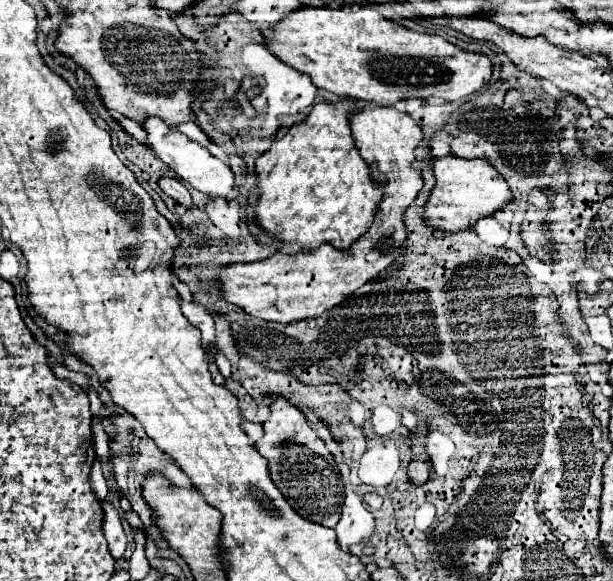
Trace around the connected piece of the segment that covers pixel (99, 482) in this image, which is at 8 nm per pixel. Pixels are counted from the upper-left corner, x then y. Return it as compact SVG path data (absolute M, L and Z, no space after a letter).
M96 459L96 463L92 465L92 473L90 473L90 485L92 485L92 491L96 493L98 499L104 499L106 493L108 493L108 485L106 485L106 479L102 475L102 463Z

